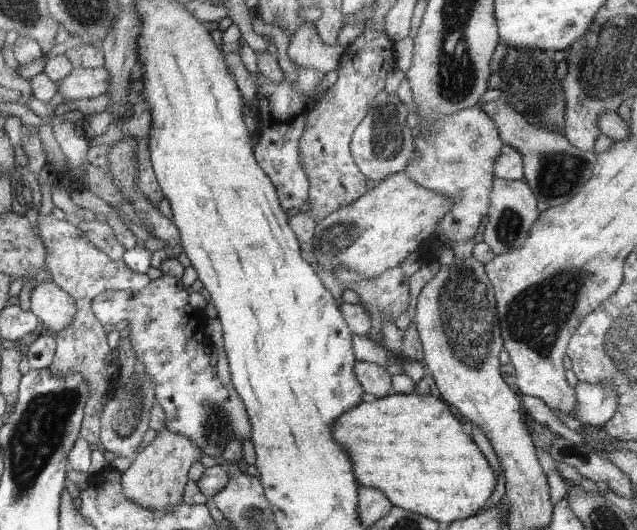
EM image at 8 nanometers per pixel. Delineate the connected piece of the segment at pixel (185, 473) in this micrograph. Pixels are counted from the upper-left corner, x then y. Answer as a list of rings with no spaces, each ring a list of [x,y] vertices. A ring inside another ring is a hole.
[[[164,428],[156,438],[132,459],[132,465],[122,472],[121,486],[125,496],[144,509],[170,511],[184,501],[185,487],[189,483],[189,470],[202,456],[198,447],[188,438]]]

